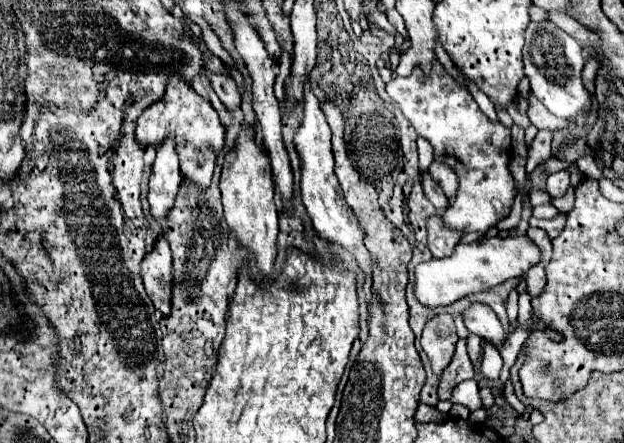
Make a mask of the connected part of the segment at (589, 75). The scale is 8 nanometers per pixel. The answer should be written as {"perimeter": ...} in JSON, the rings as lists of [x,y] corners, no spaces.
{"perimeter":[[[589,57],[585,67],[583,67],[583,85],[585,89],[589,91],[589,95],[593,95],[593,81],[595,81],[595,75],[597,75],[597,69],[599,69],[599,63],[595,57]]]}

